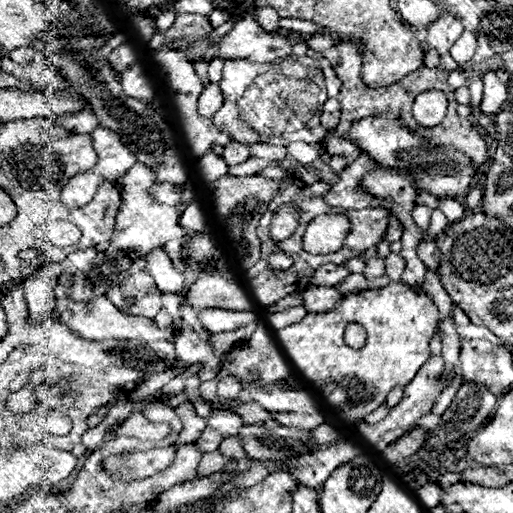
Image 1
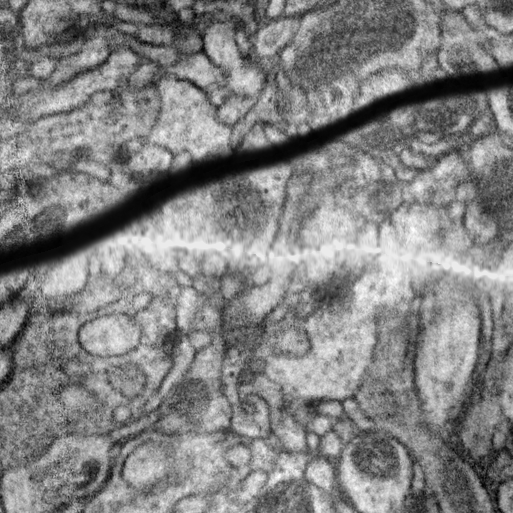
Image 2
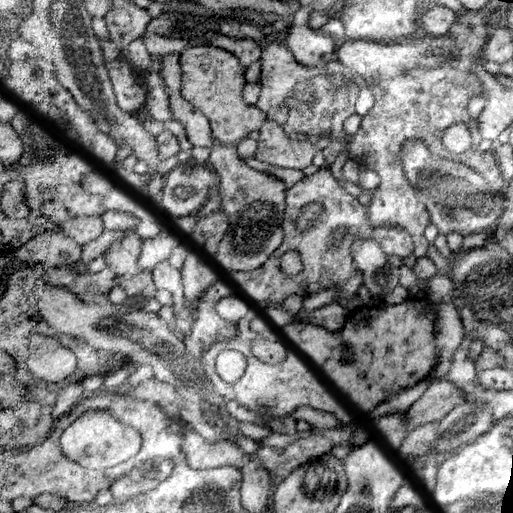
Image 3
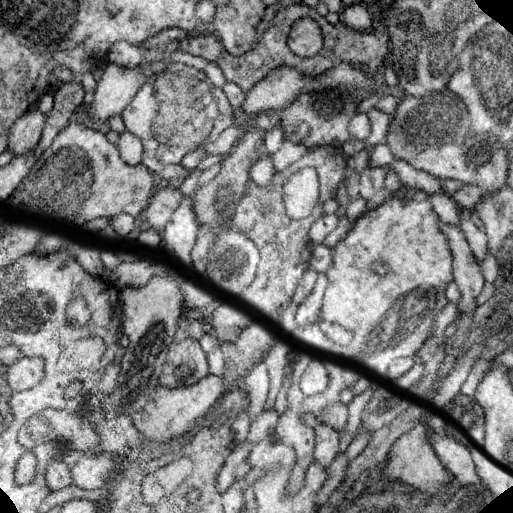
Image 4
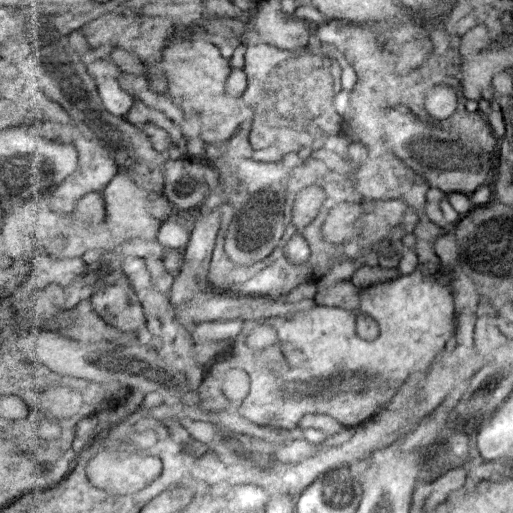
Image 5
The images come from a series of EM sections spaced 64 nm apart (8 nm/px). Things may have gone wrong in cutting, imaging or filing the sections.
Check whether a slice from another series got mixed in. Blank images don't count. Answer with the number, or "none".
none

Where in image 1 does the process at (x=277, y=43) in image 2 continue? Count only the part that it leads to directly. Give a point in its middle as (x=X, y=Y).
(x=246, y=41)

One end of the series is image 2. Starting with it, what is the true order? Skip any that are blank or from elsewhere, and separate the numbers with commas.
2, 3, 5, 1, 4

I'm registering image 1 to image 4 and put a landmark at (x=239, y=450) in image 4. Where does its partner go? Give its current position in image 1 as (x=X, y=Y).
(x=131, y=398)

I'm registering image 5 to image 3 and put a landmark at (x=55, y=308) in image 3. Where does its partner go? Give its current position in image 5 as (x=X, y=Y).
(x=52, y=352)

